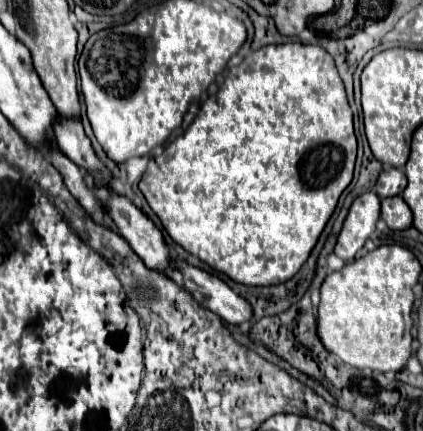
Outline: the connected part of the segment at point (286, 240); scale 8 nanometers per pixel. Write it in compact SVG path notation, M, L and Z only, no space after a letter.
M285 43L285 45L265 45L259 51L253 51L253 55L245 57L241 65L231 67L227 73L225 83L219 87L217 95L209 97L195 121L189 125L189 129L177 137L173 143L167 145L167 149L151 157L147 171L139 183L141 193L145 195L149 207L157 213L167 233L189 253L197 255L203 263L207 263L211 269L225 273L229 279L243 283L243 285L279 285L291 279L301 265L307 261L311 249L315 247L319 235L323 233L329 217L333 215L337 201L341 193L347 189L347 185L353 179L353 167L357 157L357 139L353 133L353 113L345 97L343 81L337 73L337 67L333 63L333 57L317 45L305 45L305 43Z

